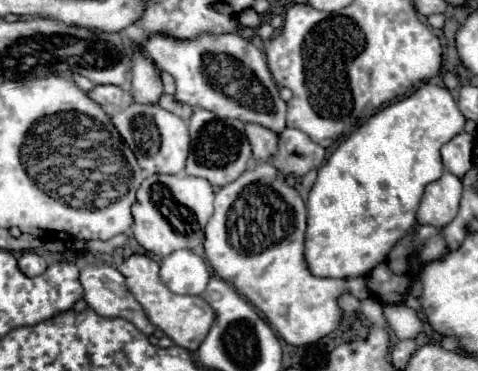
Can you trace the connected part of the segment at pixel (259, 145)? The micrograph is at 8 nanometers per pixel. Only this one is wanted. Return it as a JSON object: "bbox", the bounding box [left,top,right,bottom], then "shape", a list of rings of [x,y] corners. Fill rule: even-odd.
{"bbox":[246,124,278,160],"shape":[[[246,124],[246,136],[252,144],[252,154],[256,160],[268,160],[270,154],[276,150],[278,134],[262,124]]]}

